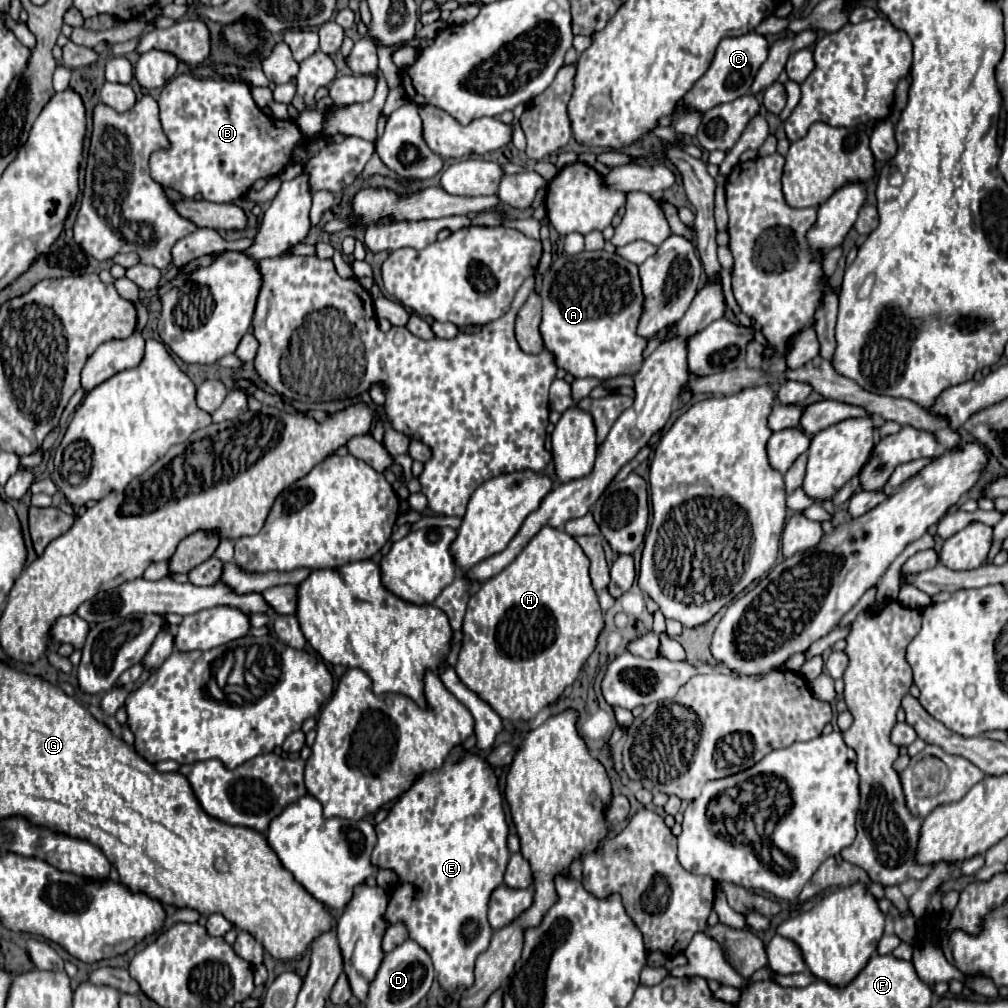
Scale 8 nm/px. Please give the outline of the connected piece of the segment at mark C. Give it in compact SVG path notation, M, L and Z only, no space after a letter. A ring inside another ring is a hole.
M748 32L738 38L724 38L716 50L716 56L706 70L706 74L694 84L694 88L676 104L676 114L684 116L688 112L700 112L704 114L706 110L712 110L718 104L732 102L740 96L752 94L752 82L760 70L760 64L768 56L768 42L764 36L756 32Z

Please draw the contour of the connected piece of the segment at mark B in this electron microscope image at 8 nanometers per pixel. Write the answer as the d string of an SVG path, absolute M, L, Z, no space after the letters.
M180 74L166 82L158 96L158 104L162 130L172 142L172 148L168 152L154 152L150 156L150 174L160 186L172 188L186 198L200 194L208 202L234 204L258 178L276 176L280 170L284 170L284 166L292 160L294 146L304 142L302 132L298 130L294 120L272 120L270 116L266 116L256 106L250 88L240 82Z

